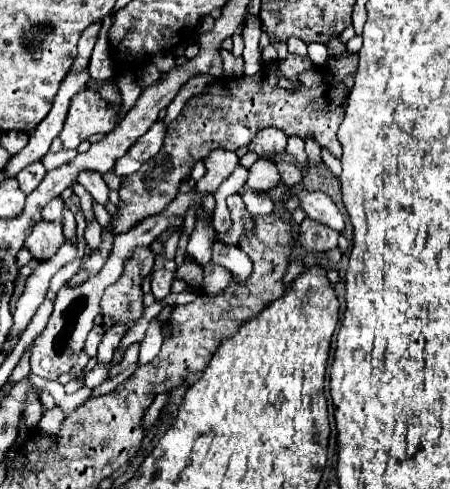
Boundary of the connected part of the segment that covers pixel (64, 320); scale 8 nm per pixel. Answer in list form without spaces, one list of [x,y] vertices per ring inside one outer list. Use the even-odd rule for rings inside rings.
[[[191,192],[179,194],[175,198],[175,202],[171,202],[171,206],[167,206],[167,210],[163,210],[163,214],[157,214],[155,218],[145,218],[143,222],[139,222],[139,226],[133,226],[133,230],[129,230],[127,234],[115,236],[115,244],[113,244],[111,256],[107,258],[103,270],[95,278],[89,278],[87,282],[83,282],[83,286],[77,286],[75,290],[61,288],[57,292],[55,310],[53,310],[51,318],[49,318],[45,330],[39,334],[39,338],[37,338],[35,346],[33,346],[31,372],[35,376],[47,378],[47,380],[57,380],[63,372],[69,372],[75,366],[77,356],[83,350],[83,344],[87,340],[87,334],[93,328],[93,320],[101,314],[99,300],[101,300],[105,288],[119,280],[119,274],[123,272],[123,262],[131,256],[131,250],[135,250],[135,246],[151,246],[151,242],[161,232],[165,232],[175,218],[183,218],[185,216],[185,212],[189,210],[191,204],[193,204],[193,194]]]

